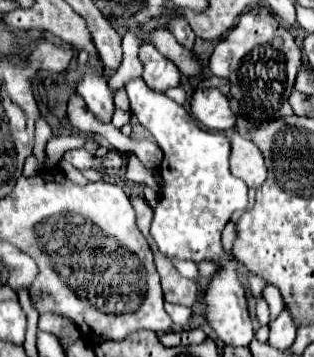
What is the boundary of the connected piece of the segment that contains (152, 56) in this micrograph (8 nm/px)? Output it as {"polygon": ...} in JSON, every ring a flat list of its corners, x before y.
{"polygon":[[143,44,139,50,139,58,145,64,143,80,147,82,149,88,157,92,165,92,179,84,179,68,171,60,167,60,163,54,159,54,155,46]]}

